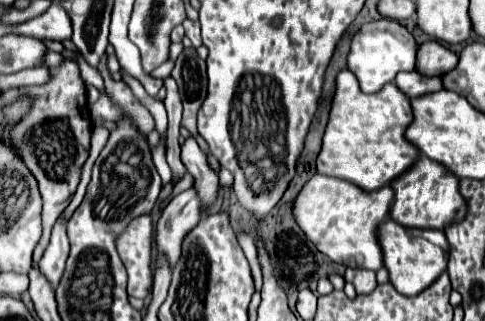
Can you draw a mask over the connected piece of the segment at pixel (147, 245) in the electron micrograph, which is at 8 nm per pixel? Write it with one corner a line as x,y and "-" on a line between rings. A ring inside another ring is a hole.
149,215
133,219
127,229
115,239
115,247
129,271
127,293
145,299
153,285
153,221

